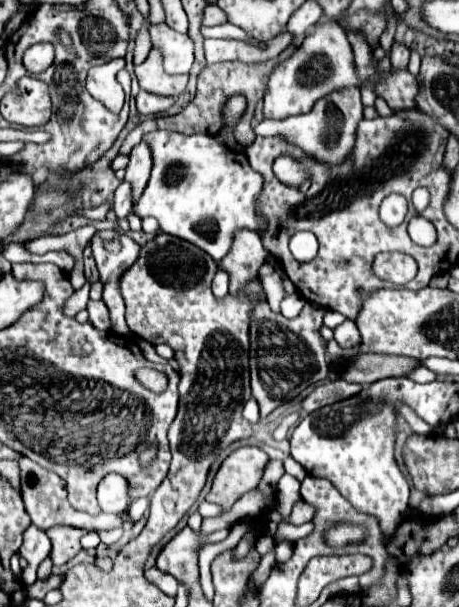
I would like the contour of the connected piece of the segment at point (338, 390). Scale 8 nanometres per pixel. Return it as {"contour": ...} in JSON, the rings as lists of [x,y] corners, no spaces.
{"contour":[[[331,380],[327,384],[321,384],[317,386],[303,402],[301,402],[301,408],[303,412],[315,412],[327,404],[333,404],[337,400],[343,400],[343,398],[349,398],[353,394],[357,394],[361,390],[359,384],[351,384],[351,382],[345,382],[345,380]]]}

